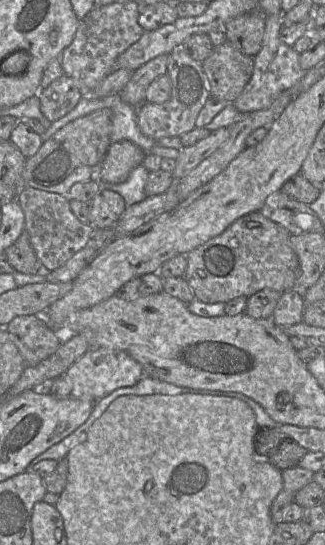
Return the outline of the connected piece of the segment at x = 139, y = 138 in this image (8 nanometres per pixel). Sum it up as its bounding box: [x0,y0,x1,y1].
[42,94,156,152]

